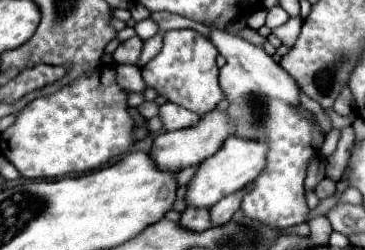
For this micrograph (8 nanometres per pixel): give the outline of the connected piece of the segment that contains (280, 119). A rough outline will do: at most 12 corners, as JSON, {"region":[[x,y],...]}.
{"region":[[215,27],[235,135],[269,141],[251,221],[303,223],[323,131],[263,47]]}

